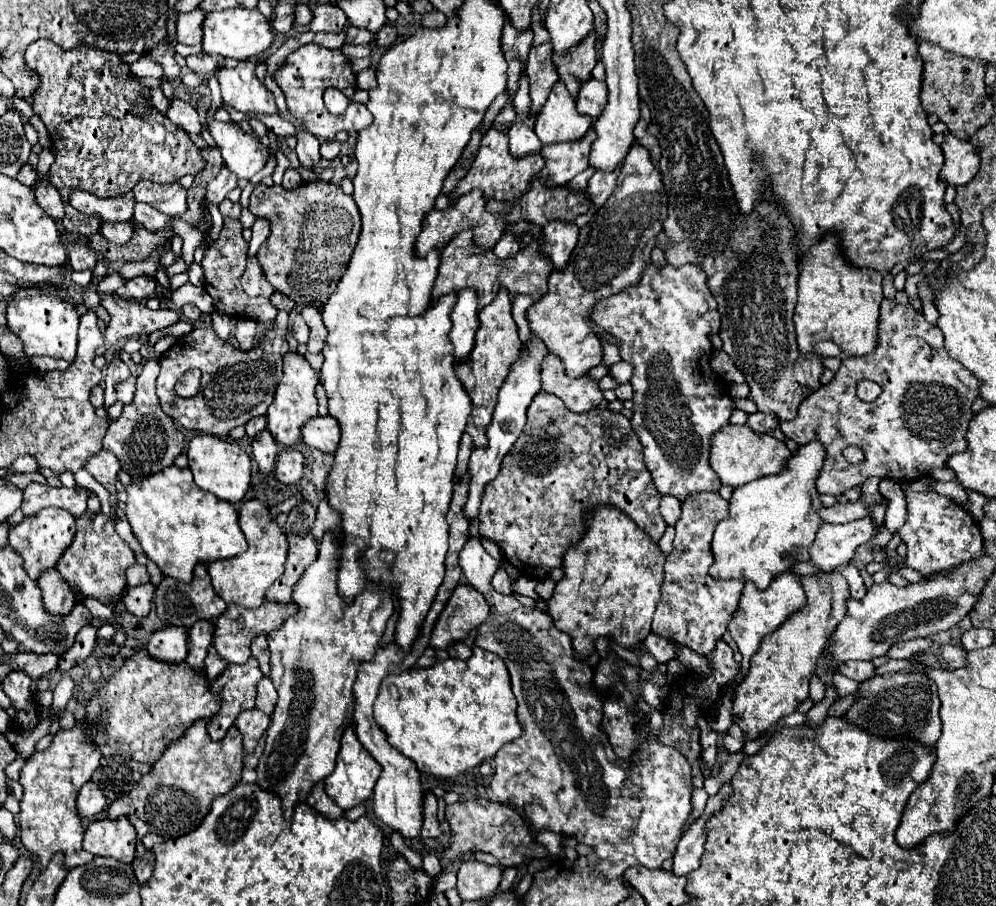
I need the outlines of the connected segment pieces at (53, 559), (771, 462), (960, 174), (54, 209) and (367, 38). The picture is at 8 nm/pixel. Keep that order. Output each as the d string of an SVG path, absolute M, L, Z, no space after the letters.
M44 508L34 516L26 516L20 524L10 528L10 546L24 558L24 570L32 580L40 578L40 572L56 566L64 550L74 540L74 516L60 508Z
M728 424L712 436L712 452L710 452L712 470L720 476L722 484L730 486L730 488L738 488L756 478L782 472L786 468L786 460L790 456L792 456L792 452L786 448L784 442L772 438L770 434L756 434L748 426Z
M952 134L935 135L936 143L942 149L946 164L942 168L942 180L952 186L968 184L974 174L978 172L980 156L976 152L976 146L970 142L964 142Z
M40 180L36 184L36 200L38 204L42 206L42 210L46 214L50 214L54 220L62 220L64 218L64 204L62 204L62 198L58 194L58 190L46 182L46 180Z
M348 26L346 28L346 42L344 44L350 44L352 41L348 37L353 37L353 44L372 44L376 40L376 34L372 32L364 32L364 30L358 30L354 26Z

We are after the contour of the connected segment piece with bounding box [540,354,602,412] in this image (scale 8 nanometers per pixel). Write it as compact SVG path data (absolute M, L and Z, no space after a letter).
M548 354L542 360L540 378L542 378L542 390L558 396L572 412L588 412L602 402L602 392L598 388L598 382L586 376L576 380L568 378L562 362L554 354Z

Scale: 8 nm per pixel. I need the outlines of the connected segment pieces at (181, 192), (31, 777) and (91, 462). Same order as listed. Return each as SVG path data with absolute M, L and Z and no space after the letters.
M140 182L134 186L134 198L138 202L146 202L166 216L180 216L188 210L186 206L186 190L180 182L172 184L156 184L156 182Z
M80 718L72 728L60 728L52 744L42 752L34 752L20 772L20 784L24 786L24 798L20 800L20 840L26 850L40 858L42 866L46 866L56 852L64 852L68 868L88 864L94 858L82 850L84 828L76 812L78 790L90 780L102 758L94 744L94 730L102 730L98 718L90 722Z
M104 448L96 454L88 458L88 464L84 466L100 484L104 484L110 492L116 492L114 482L116 482L116 474L120 470L120 464L116 460L116 456L112 456L112 452L104 452Z

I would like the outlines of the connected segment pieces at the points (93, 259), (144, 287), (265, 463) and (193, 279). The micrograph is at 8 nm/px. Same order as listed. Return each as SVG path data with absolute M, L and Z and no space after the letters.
M80 242L72 244L68 256L70 256L72 270L92 270L98 262L98 254L92 248L88 248L86 244L80 244Z
M136 276L130 282L126 282L122 288L118 288L116 294L124 298L144 300L150 296L150 292L154 292L154 288L156 288L156 282L152 276Z
M264 428L264 432L258 432L252 440L252 454L254 454L254 460L258 462L260 466L260 472L268 474L276 462L276 456L278 456L278 444L276 440L272 440L272 434Z
M195 261L187 271L188 281L195 285L201 286L204 284L204 273L200 264L197 264Z

